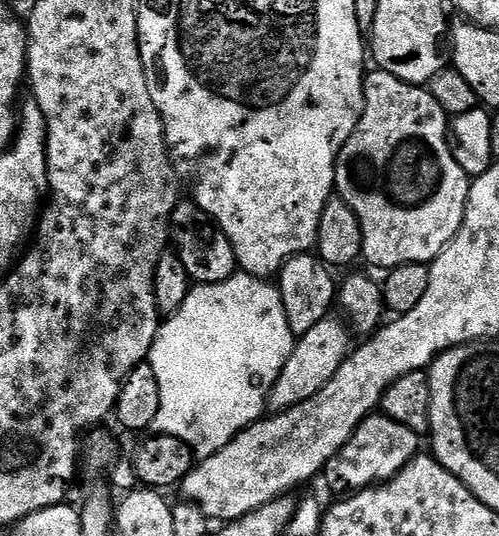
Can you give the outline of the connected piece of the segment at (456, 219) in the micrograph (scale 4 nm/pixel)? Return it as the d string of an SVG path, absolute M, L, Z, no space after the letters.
M374 69L371 75L369 72L365 76L364 97L366 98L366 104L362 107L360 121L356 125L352 137L348 137L348 141L343 145L342 151L338 155L338 162L334 165L334 185L337 198L343 199L352 209L352 213L356 213L356 217L360 221L360 229L362 230L362 259L365 262L370 262L374 267L382 267L381 269L399 267L409 263L429 265L456 237L456 233L464 221L466 202L470 196L470 185L472 182L471 176L466 175L464 169L460 169L460 165L456 165L456 157L452 157L450 136L448 134L448 116L444 109L440 109L438 102L430 96L430 92L425 86L405 83L403 79L397 79L392 73L381 69Z

